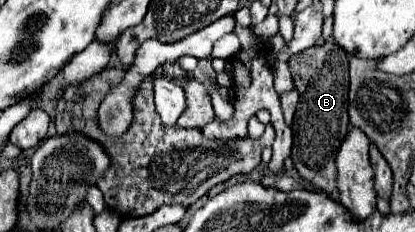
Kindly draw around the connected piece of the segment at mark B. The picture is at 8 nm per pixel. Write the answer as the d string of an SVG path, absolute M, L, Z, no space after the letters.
M325 41L323 45L309 47L305 51L299 51L289 57L289 69L295 79L295 87L301 93L299 105L293 119L293 151L291 159L295 163L295 169L299 175L317 185L321 191L325 191L331 197L339 197L335 179L335 153L339 149L339 143L343 141L347 127L349 127L349 115L347 115L347 89L349 89L349 61L343 47L339 47L335 41Z

